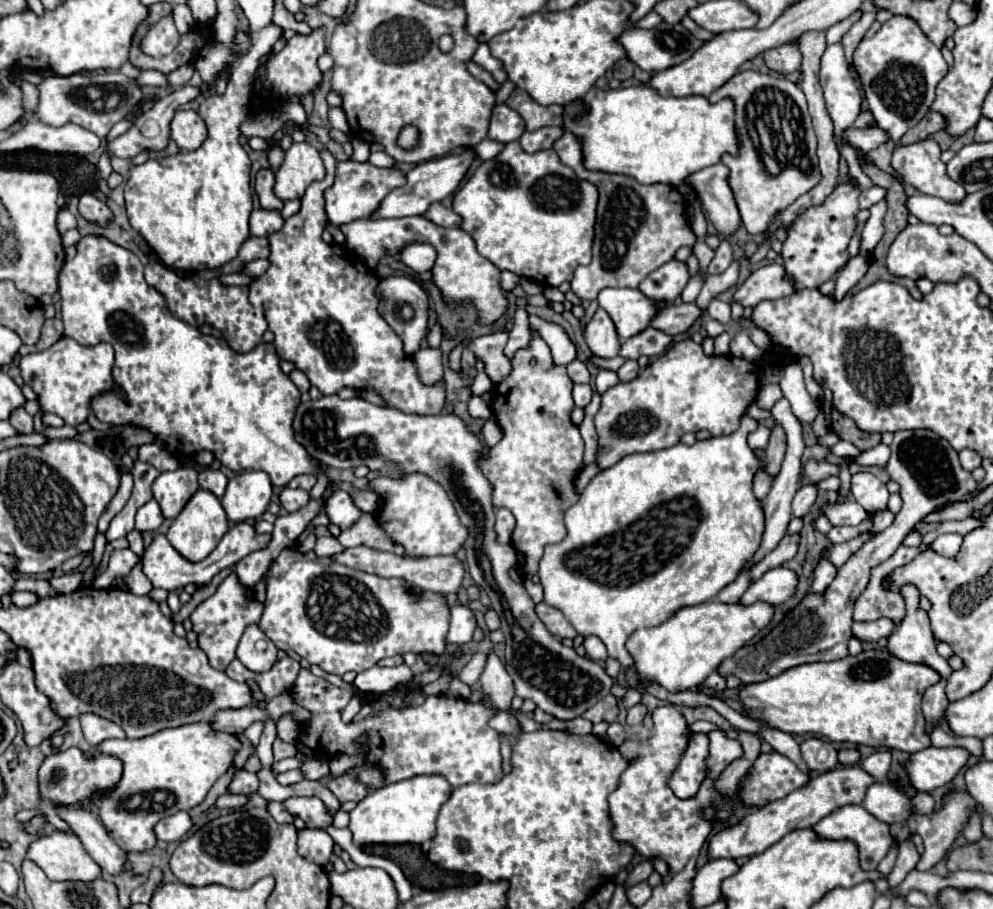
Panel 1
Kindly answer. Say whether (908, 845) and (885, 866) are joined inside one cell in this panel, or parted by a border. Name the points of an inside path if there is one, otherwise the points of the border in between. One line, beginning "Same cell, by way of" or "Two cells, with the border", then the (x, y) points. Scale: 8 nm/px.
Two cells, with the border (886, 877), (888, 877), (888, 875), (893, 871), (893, 868), (895, 867), (895, 862), (897, 861), (897, 856), (899, 855), (898, 844)

